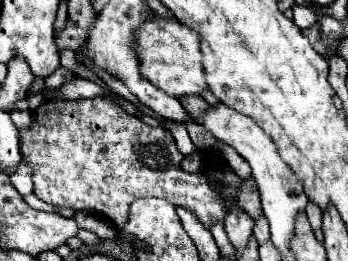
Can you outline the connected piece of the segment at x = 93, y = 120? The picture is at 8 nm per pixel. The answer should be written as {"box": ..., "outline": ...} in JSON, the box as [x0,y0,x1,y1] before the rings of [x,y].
{"box":[19,96,227,228],"outline":[[[109,96],[97,98],[81,98],[81,100],[45,100],[33,112],[33,124],[25,130],[19,130],[19,148],[21,156],[33,172],[33,194],[47,204],[71,208],[71,210],[87,210],[99,212],[107,216],[117,228],[127,222],[129,204],[143,196],[159,196],[177,206],[193,212],[205,228],[211,228],[213,220],[223,220],[227,206],[221,198],[221,192],[209,184],[207,174],[187,174],[181,170],[183,154],[177,150],[173,136],[163,126],[151,128],[139,118],[125,112],[123,106],[115,104]]]}

